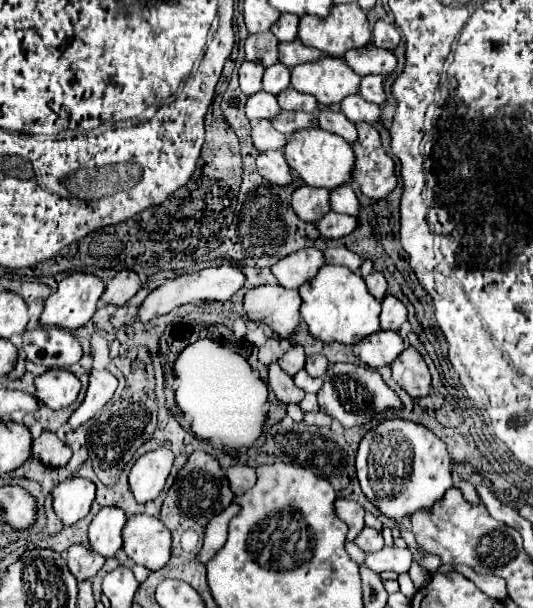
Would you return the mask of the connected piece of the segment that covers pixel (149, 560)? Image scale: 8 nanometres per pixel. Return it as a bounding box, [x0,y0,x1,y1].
[123,514,171,570]

